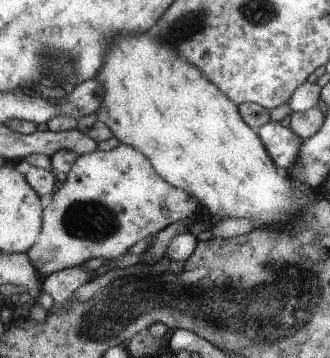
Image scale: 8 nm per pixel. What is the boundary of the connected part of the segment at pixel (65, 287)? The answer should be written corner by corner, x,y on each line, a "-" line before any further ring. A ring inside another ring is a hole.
81,266
54,272
42,279
42,291
53,297
56,304
64,306
82,284
94,279
95,271
84,271

